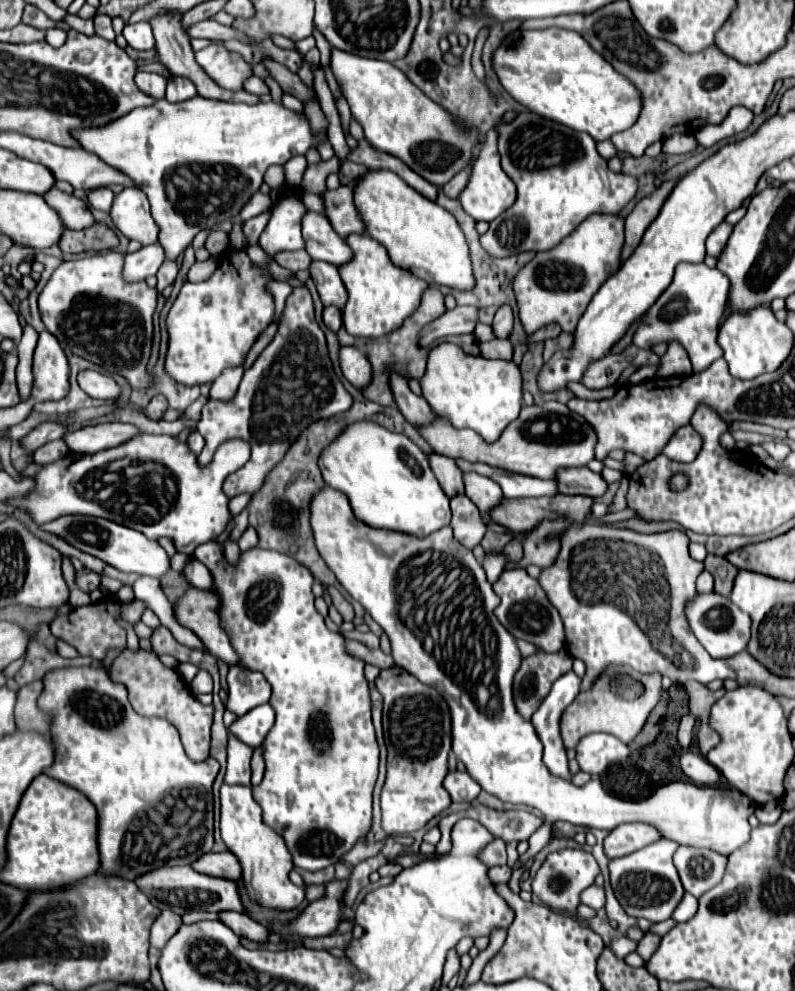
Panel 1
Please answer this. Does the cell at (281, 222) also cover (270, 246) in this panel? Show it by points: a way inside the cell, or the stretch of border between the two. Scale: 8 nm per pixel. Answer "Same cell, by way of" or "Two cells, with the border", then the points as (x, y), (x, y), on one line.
Same cell, by way of (279, 235)

